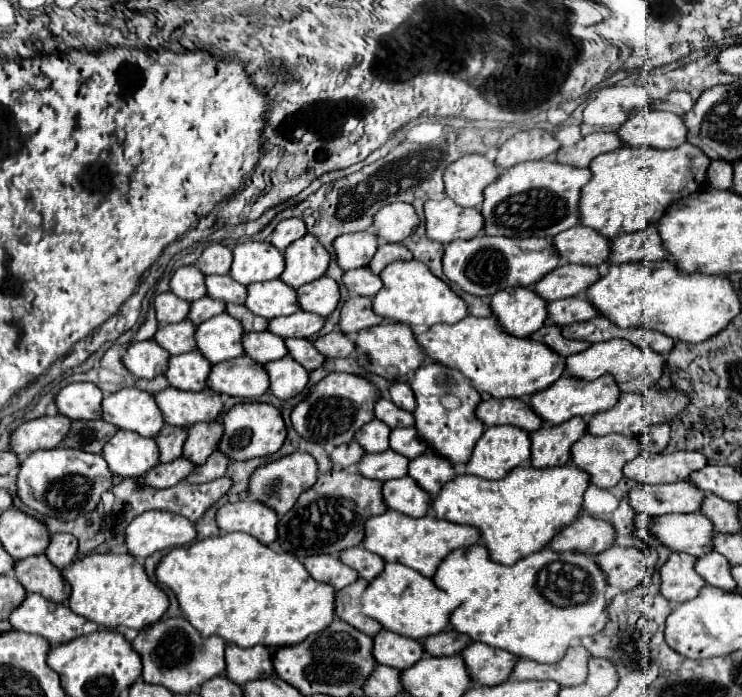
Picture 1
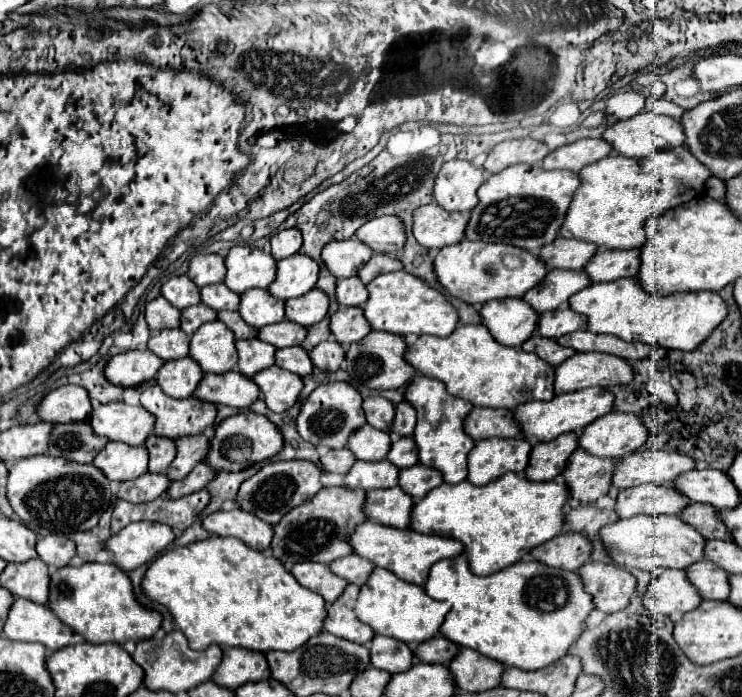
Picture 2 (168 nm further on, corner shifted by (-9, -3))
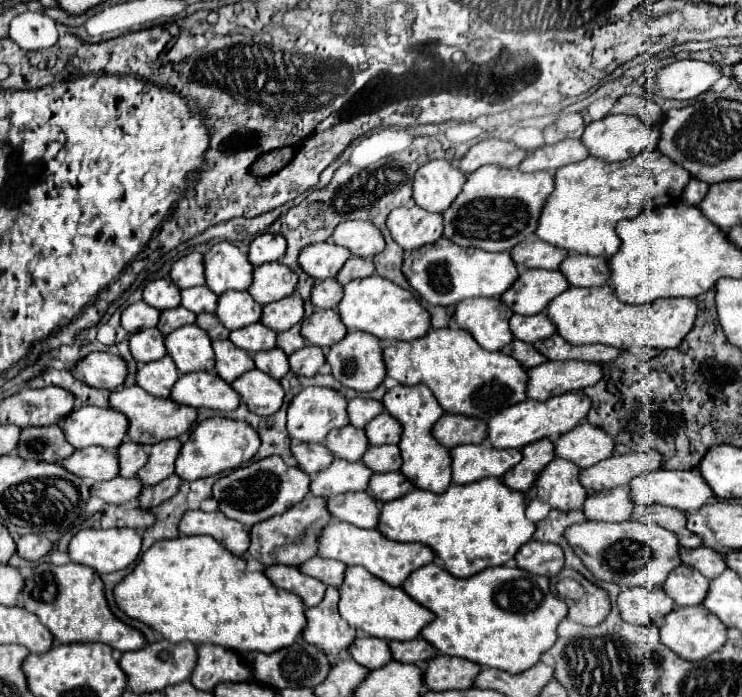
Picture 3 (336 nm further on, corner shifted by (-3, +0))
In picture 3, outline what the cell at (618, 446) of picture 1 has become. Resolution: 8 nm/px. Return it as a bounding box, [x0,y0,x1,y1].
[537,457,587,511]

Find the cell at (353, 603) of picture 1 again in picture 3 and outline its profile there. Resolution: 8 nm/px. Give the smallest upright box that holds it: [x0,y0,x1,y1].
[303,587,355,655]

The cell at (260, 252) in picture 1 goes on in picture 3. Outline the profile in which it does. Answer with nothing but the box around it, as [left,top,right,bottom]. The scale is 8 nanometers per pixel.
[205,241,253,295]

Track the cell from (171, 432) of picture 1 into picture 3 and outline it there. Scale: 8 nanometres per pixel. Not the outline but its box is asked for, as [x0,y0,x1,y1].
[119,441,147,477]

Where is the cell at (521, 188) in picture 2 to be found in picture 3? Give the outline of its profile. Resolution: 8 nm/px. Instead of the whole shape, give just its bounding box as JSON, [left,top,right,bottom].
[443,165,555,251]

